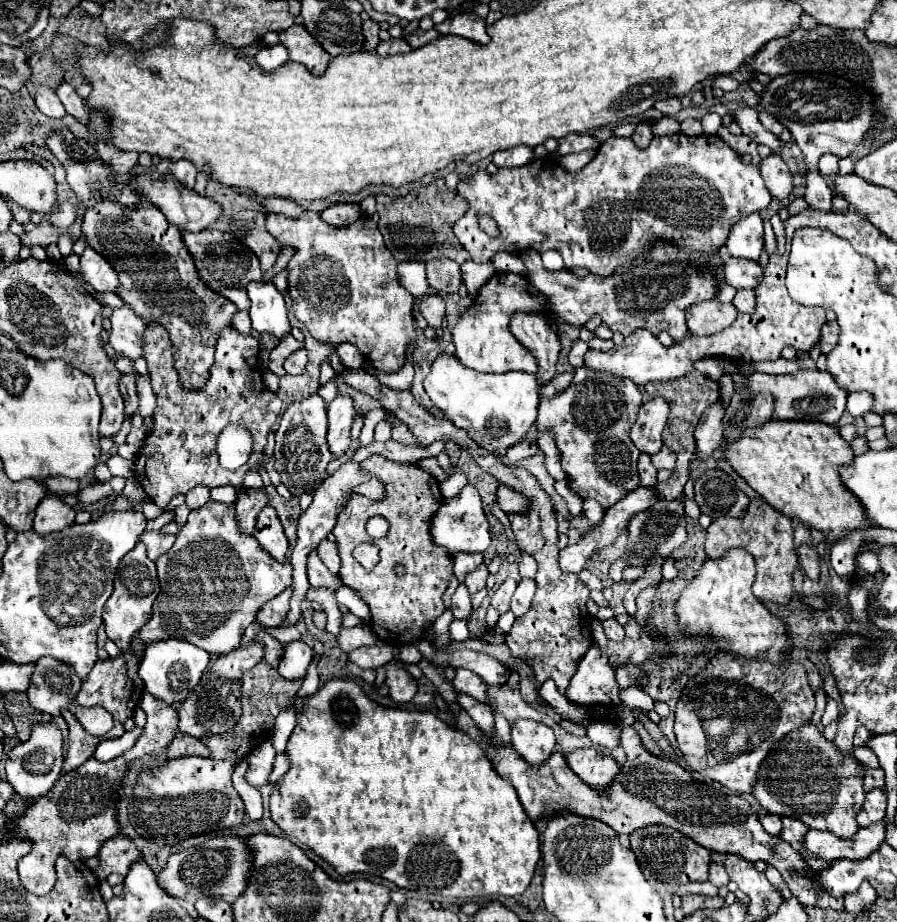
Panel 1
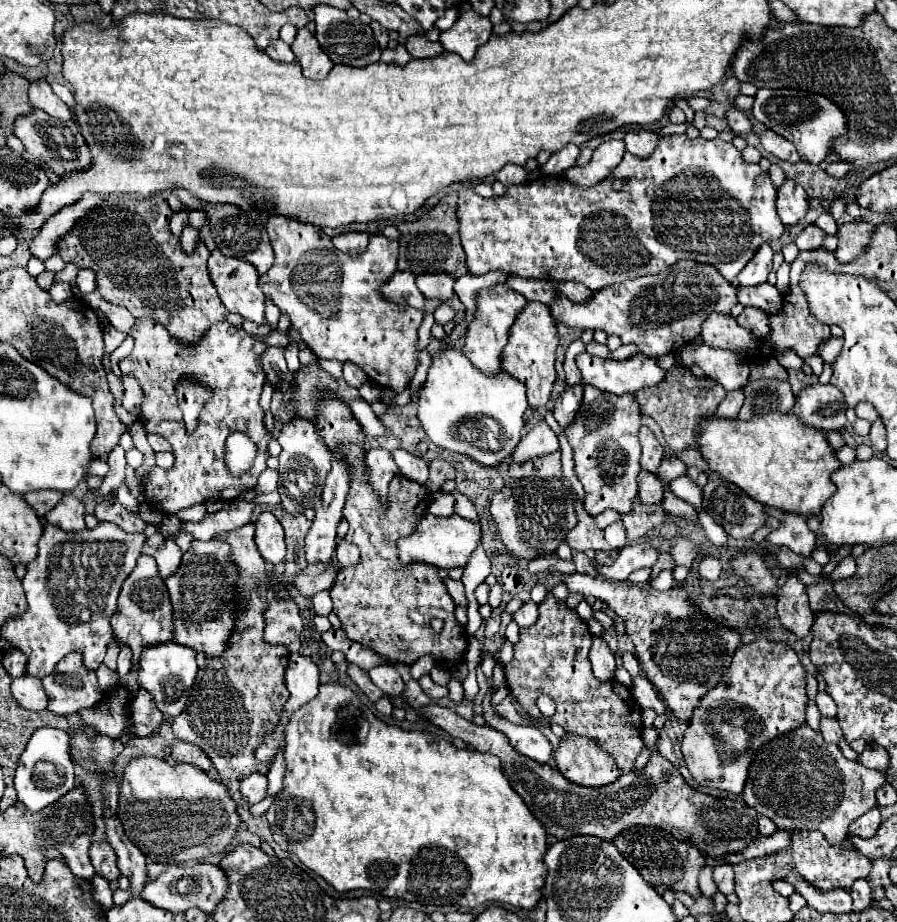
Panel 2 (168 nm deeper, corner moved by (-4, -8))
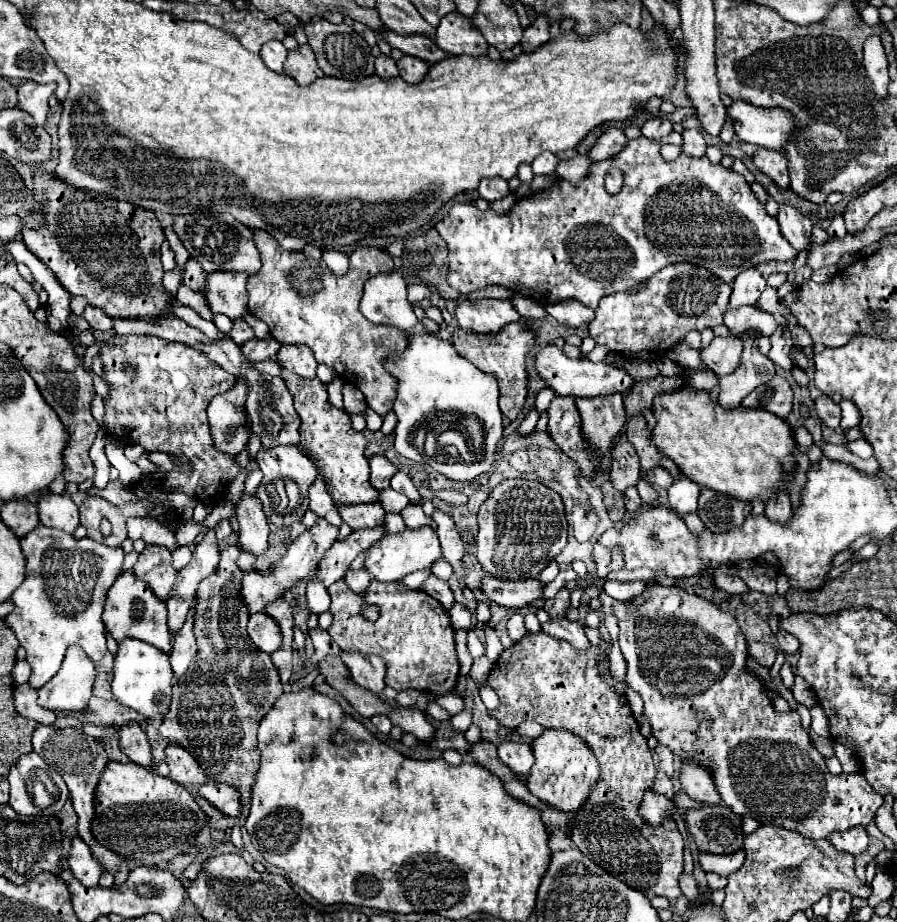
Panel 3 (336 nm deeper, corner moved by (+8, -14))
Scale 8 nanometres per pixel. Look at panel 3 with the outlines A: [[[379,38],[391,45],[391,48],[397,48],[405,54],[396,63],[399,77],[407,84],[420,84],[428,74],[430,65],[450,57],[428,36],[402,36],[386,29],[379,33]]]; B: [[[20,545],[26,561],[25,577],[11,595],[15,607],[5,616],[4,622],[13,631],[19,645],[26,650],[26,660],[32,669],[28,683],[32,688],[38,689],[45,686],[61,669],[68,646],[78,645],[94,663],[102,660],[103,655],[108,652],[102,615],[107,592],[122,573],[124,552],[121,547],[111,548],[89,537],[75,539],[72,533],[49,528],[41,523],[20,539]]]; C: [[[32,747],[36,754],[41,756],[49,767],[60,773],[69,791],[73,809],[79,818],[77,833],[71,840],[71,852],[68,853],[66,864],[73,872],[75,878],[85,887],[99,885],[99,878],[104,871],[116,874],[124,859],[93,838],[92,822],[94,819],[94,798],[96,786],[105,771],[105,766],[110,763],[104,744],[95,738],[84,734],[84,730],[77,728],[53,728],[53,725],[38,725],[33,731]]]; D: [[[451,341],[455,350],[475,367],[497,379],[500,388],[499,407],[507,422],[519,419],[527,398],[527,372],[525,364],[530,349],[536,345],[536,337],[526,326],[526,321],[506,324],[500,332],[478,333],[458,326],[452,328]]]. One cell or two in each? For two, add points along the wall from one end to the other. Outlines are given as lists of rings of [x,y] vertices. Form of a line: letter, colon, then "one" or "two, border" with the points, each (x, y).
A: two, border (405, 55), (414, 55), (429, 65)
B: one
C: two, border (76, 834), (88, 846), (104, 870)
D: one

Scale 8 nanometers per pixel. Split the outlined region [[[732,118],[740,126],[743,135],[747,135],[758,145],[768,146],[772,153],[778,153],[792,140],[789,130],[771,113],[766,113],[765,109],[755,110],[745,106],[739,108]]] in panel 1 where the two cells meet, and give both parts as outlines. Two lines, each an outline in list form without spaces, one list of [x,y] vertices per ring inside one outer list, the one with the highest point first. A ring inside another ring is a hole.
[[[739,108],[733,116],[733,121],[737,123],[742,131],[743,135],[747,135],[748,138],[754,140],[758,145],[768,146],[768,149],[772,153],[778,153],[787,144],[778,141],[778,138],[770,134],[765,127],[761,124],[758,117],[758,109],[749,108]]]
[[[759,108],[758,117],[761,124],[765,127],[765,130],[778,138],[778,141],[786,144],[791,142],[792,134],[790,134],[789,130],[786,130],[785,126],[780,124],[780,122],[775,119],[771,113],[766,113],[765,109]]]

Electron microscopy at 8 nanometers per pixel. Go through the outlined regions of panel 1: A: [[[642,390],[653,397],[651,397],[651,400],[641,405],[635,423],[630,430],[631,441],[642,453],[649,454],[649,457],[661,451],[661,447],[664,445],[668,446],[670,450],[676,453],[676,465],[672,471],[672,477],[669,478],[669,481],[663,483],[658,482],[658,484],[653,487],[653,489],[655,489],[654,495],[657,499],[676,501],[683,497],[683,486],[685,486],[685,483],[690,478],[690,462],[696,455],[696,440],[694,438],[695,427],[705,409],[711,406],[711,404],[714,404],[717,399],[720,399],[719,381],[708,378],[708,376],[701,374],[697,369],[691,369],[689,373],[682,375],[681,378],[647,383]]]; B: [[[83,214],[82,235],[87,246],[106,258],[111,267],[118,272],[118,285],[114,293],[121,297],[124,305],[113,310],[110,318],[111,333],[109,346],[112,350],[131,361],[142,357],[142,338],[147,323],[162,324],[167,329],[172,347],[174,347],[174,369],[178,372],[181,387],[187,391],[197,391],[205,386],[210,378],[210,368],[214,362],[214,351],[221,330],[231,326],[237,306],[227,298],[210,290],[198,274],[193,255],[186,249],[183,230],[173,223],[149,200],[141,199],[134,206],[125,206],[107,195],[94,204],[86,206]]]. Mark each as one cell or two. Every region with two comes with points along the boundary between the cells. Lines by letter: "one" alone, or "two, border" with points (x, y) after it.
A: two, border (653, 396), (661, 396), (668, 405), (668, 413), (661, 433), (664, 444)
B: two, border (124, 304), (126, 303), (146, 323)

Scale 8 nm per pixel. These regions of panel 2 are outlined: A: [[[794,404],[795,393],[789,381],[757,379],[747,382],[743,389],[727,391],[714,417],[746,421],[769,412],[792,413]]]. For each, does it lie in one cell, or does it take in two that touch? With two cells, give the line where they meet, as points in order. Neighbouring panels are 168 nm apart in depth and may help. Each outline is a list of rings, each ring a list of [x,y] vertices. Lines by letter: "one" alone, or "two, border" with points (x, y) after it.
A: two, border (743, 389), (743, 402), (738, 411), (738, 418)

